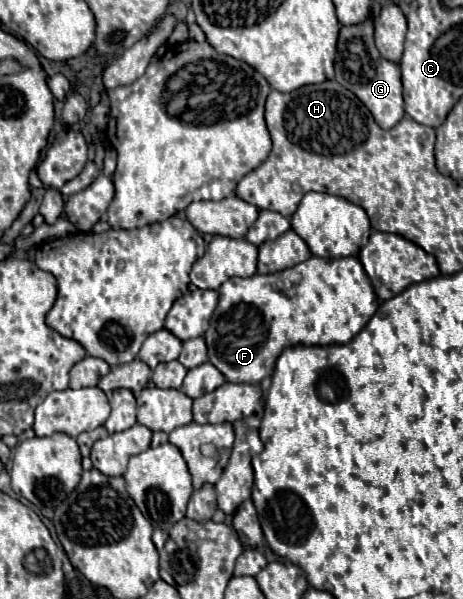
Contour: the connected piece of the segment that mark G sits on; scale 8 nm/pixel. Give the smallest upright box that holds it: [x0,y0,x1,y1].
[335,16,403,130]

